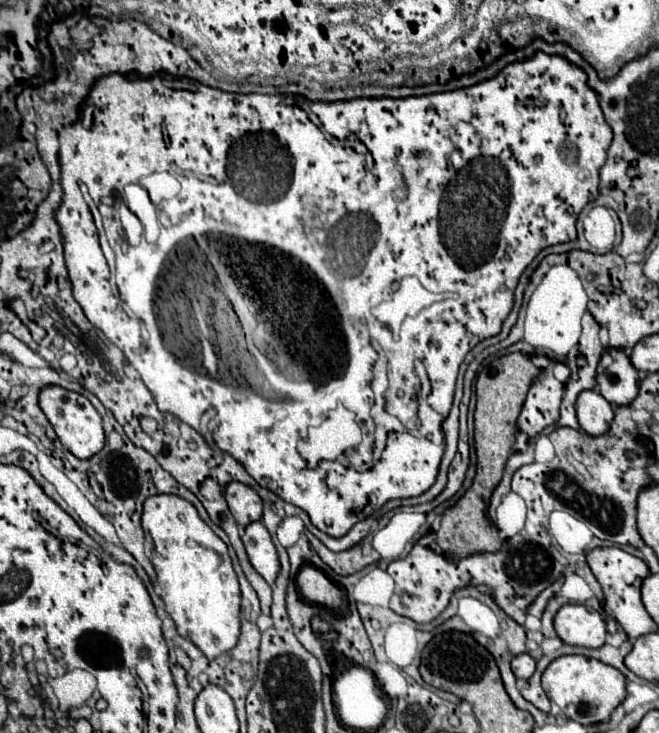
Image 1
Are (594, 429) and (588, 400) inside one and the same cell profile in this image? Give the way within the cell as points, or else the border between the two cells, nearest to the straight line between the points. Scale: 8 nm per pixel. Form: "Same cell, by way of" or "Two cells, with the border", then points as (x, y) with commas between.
Same cell, by way of (592, 427)

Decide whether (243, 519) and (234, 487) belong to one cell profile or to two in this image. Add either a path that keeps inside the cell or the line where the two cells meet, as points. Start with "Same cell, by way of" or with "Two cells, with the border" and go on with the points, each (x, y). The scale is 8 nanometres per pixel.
Same cell, by way of (241, 494)

